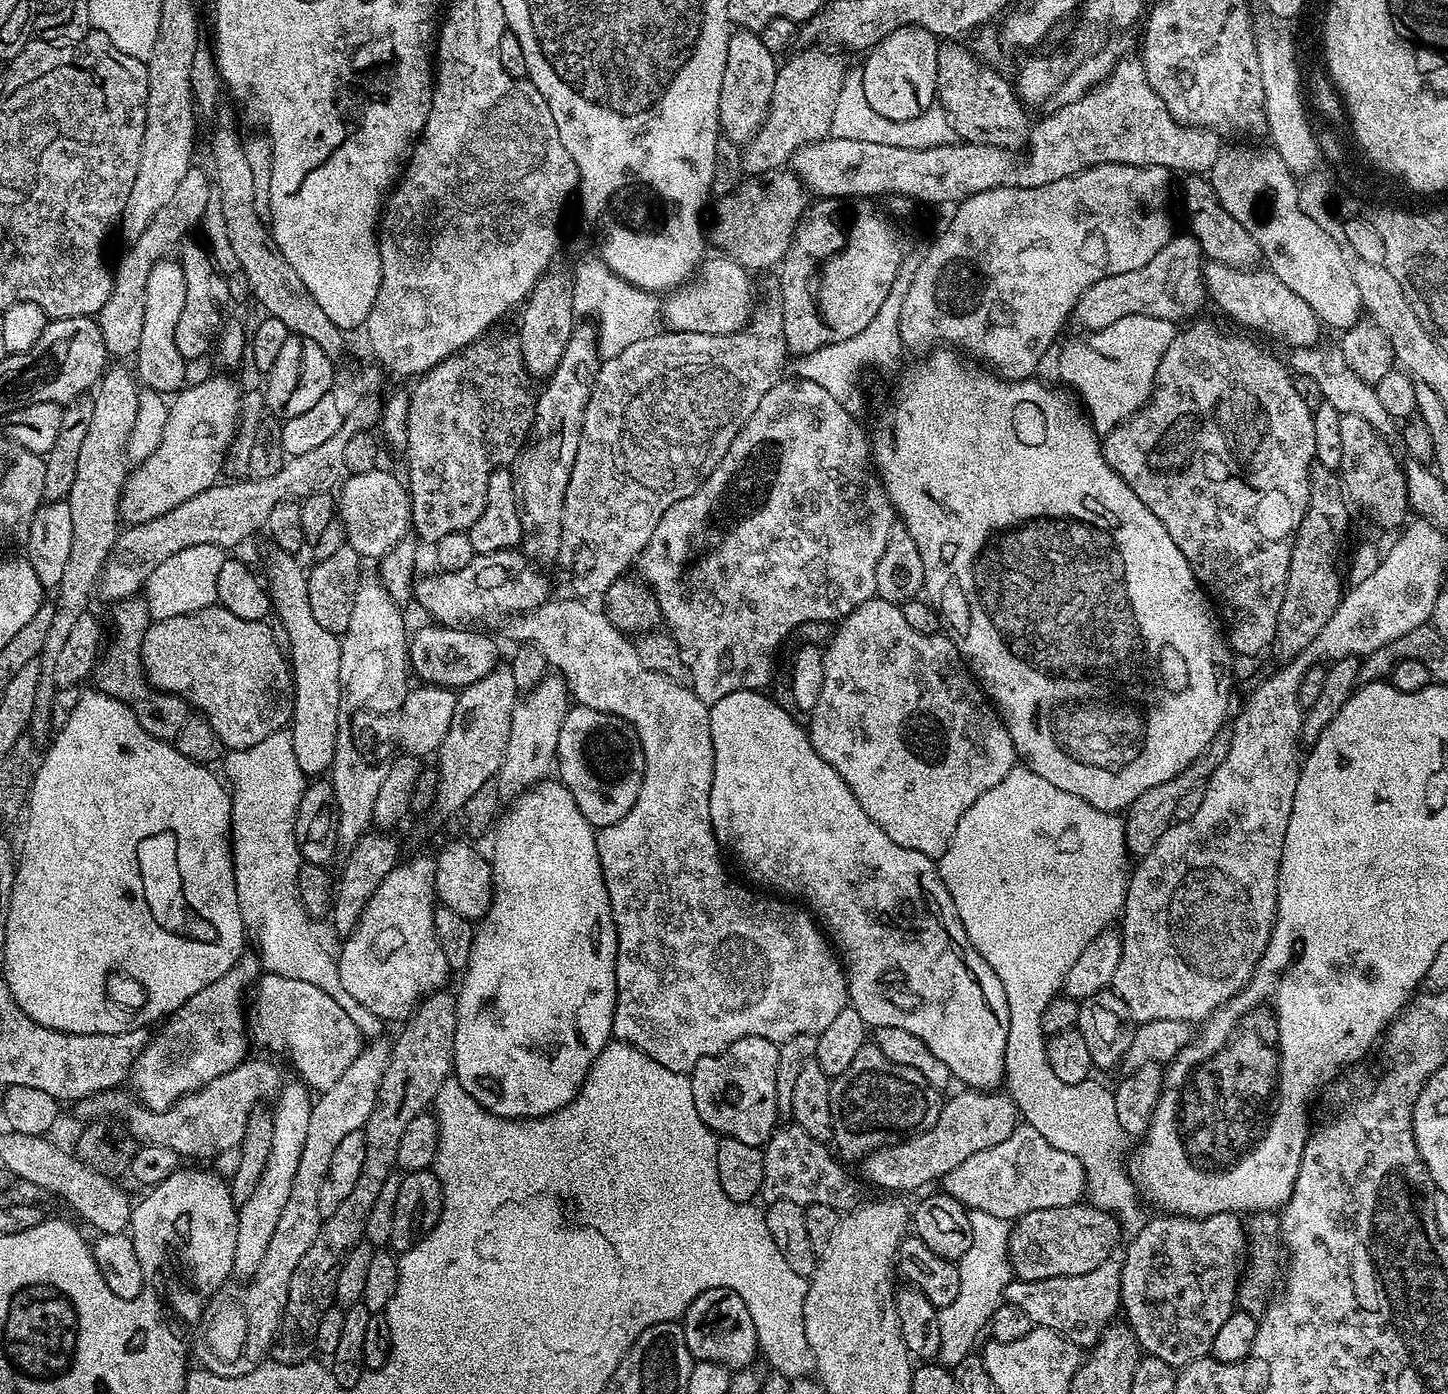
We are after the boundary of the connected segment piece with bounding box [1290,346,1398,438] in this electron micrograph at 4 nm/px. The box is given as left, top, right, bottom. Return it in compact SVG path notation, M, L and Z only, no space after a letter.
M1320 347L1291 349L1291 371L1296 374L1301 372L1302 375L1309 376L1316 383L1317 390L1324 395L1321 397L1323 397L1327 404L1334 406L1334 410L1338 410L1341 416L1358 414L1358 418L1362 418L1365 422L1370 422L1370 426L1374 426L1374 430L1378 430L1381 436L1392 438L1395 432L1397 435L1397 421L1381 405L1381 399L1378 398L1375 387L1362 382L1362 378L1358 378L1358 374L1354 374L1354 370L1350 370L1350 366L1346 366L1346 358L1342 358L1339 347Z

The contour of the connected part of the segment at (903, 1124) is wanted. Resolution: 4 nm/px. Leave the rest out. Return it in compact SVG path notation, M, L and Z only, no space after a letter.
M865 1042L854 1062L850 1062L850 1066L831 1081L831 1143L845 1161L860 1162L885 1144L896 1144L899 1140L930 1130L930 1126L938 1122L941 1107L941 1089L926 1082L918 1070L890 1062L875 1042Z

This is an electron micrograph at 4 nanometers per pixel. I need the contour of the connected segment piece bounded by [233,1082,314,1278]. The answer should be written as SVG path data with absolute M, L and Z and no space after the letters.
M285 1083L280 1089L280 1095L274 1101L276 1109L271 1109L270 1112L274 1126L274 1138L270 1138L270 1158L266 1158L266 1170L262 1170L262 1178L258 1178L258 1187L254 1190L254 1194L250 1194L250 1198L238 1208L237 1242L233 1258L236 1276L251 1278L258 1270L260 1263L266 1258L270 1238L274 1238L278 1218L282 1218L286 1198L290 1198L294 1176L298 1174L298 1162L302 1159L302 1146L306 1142L306 1133L310 1131L310 1114L314 1096L307 1084L295 1083Z

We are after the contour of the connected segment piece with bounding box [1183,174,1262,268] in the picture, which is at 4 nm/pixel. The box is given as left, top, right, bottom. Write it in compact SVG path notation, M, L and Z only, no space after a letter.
M1188 174L1183 180L1184 208L1188 211L1187 231L1196 239L1205 257L1231 268L1256 268L1262 260L1258 242L1254 242L1250 230L1246 230L1246 226L1238 222L1238 218L1230 218L1222 202L1218 202L1211 179L1200 174Z

